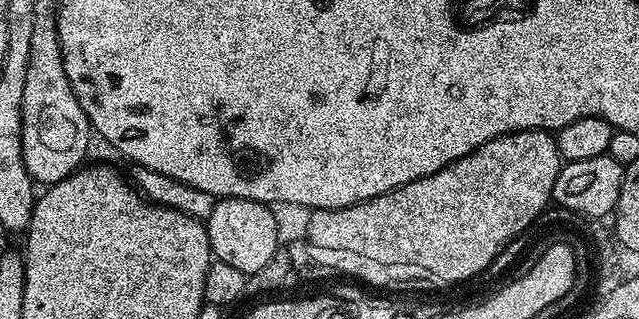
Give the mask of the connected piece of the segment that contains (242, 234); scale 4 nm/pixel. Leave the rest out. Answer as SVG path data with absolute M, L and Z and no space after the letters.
M219 198L211 208L211 216L205 222L205 231L209 237L209 248L212 257L223 264L231 264L231 268L239 268L246 276L253 275L277 254L277 218L273 215L274 207L264 202L243 200L242 198Z

